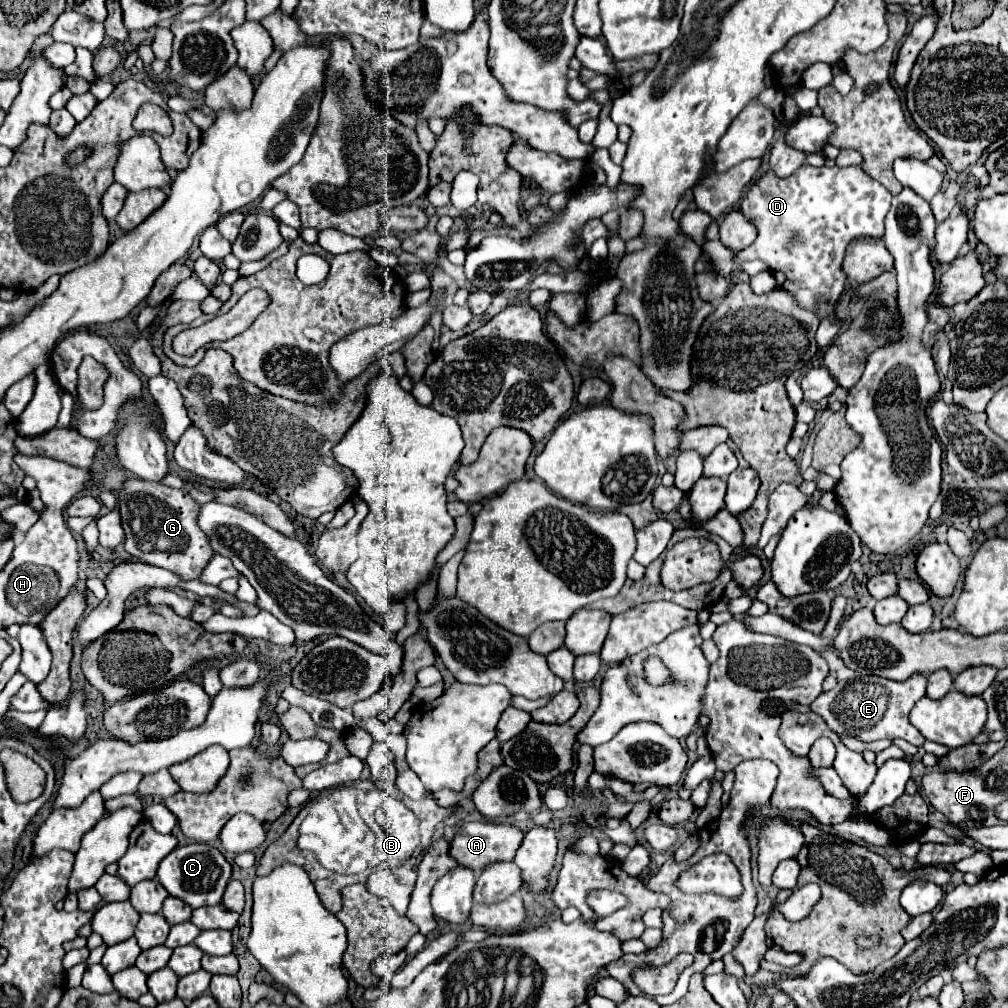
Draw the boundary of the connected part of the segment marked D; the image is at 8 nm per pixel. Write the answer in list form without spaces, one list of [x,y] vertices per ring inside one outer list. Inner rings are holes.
[[[800,166],[788,178],[778,178],[774,176],[774,172],[768,172],[748,190],[748,194],[740,204],[742,214],[756,226],[758,236],[748,248],[736,254],[734,258],[736,268],[725,278],[729,284],[732,284],[732,278],[742,272],[740,270],[742,262],[762,260],[768,264],[774,278],[778,280],[778,288],[794,294],[794,298],[800,302],[802,308],[808,308],[812,312],[818,312],[818,310],[832,312],[846,286],[846,274],[842,272],[846,246],[850,244],[850,240],[858,236],[882,238],[884,218],[886,218],[886,212],[890,210],[890,200],[892,200],[892,194],[882,184],[866,176],[866,172],[862,172],[860,166],[848,166],[848,168]]]

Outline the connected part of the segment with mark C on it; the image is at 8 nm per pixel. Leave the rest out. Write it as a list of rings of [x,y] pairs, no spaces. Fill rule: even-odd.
[[[210,844],[178,846],[174,848],[174,852],[170,852],[170,856],[166,856],[160,862],[158,868],[158,882],[166,888],[166,892],[174,898],[184,900],[192,908],[218,904],[230,882],[230,876],[232,876],[232,866],[226,862],[222,852]]]

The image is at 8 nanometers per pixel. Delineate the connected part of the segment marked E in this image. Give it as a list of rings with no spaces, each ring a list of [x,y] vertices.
[[[914,674],[904,682],[894,682],[878,676],[854,678],[838,682],[832,690],[822,692],[812,704],[810,710],[820,714],[832,732],[838,736],[852,736],[862,742],[872,742],[880,738],[904,738],[914,746],[924,744],[924,736],[910,724],[908,714],[914,704],[926,694],[926,676]]]

